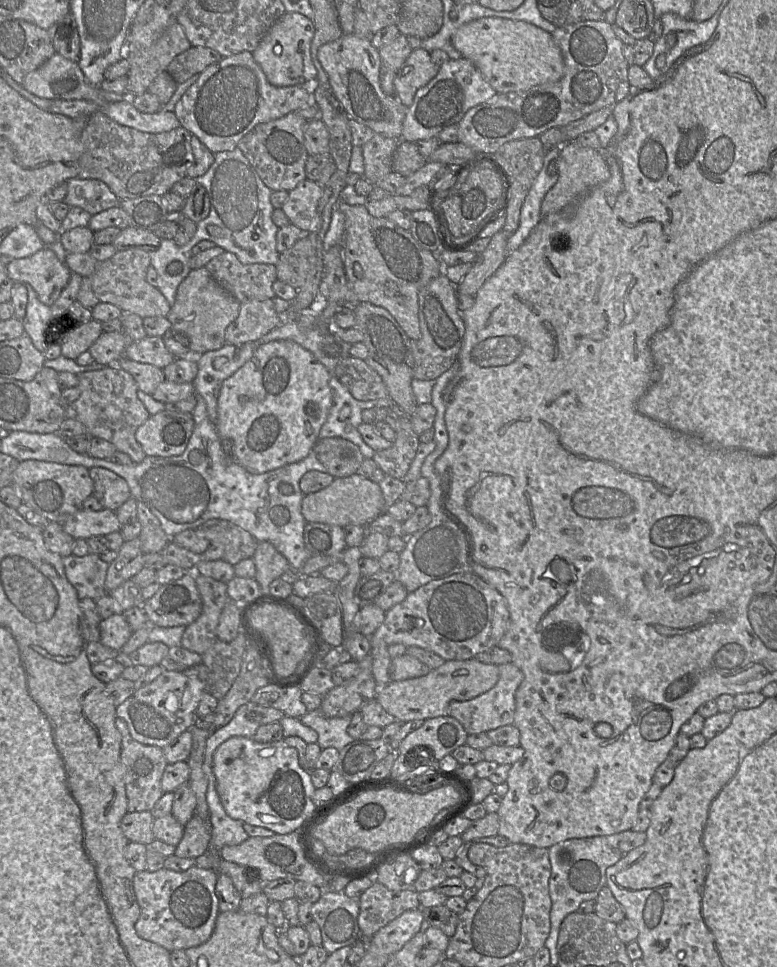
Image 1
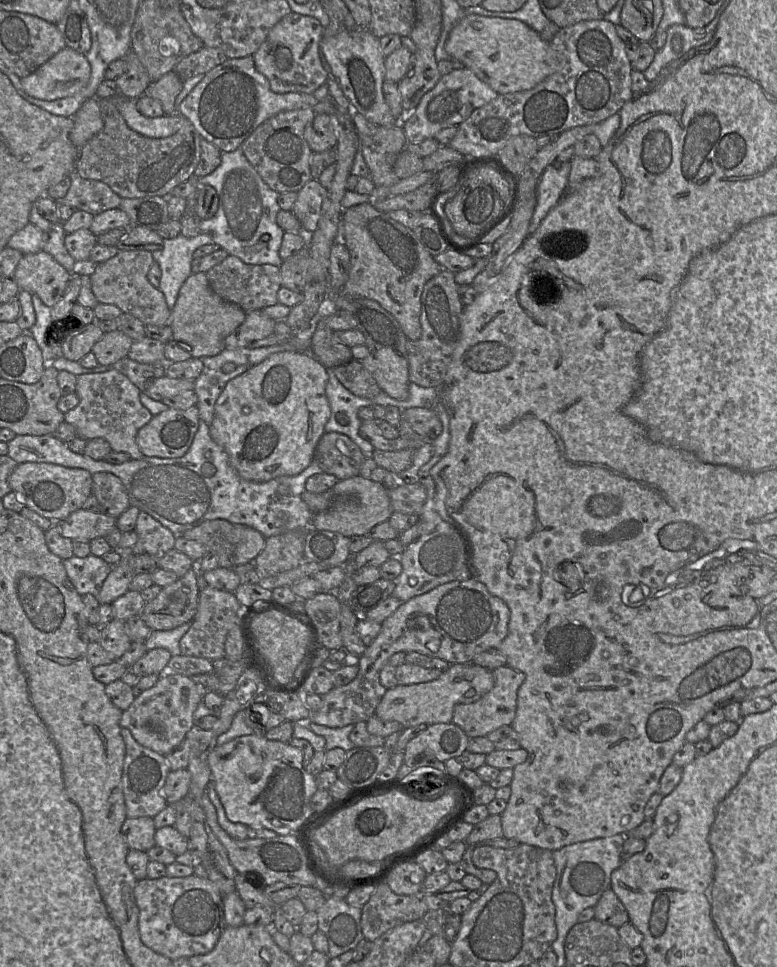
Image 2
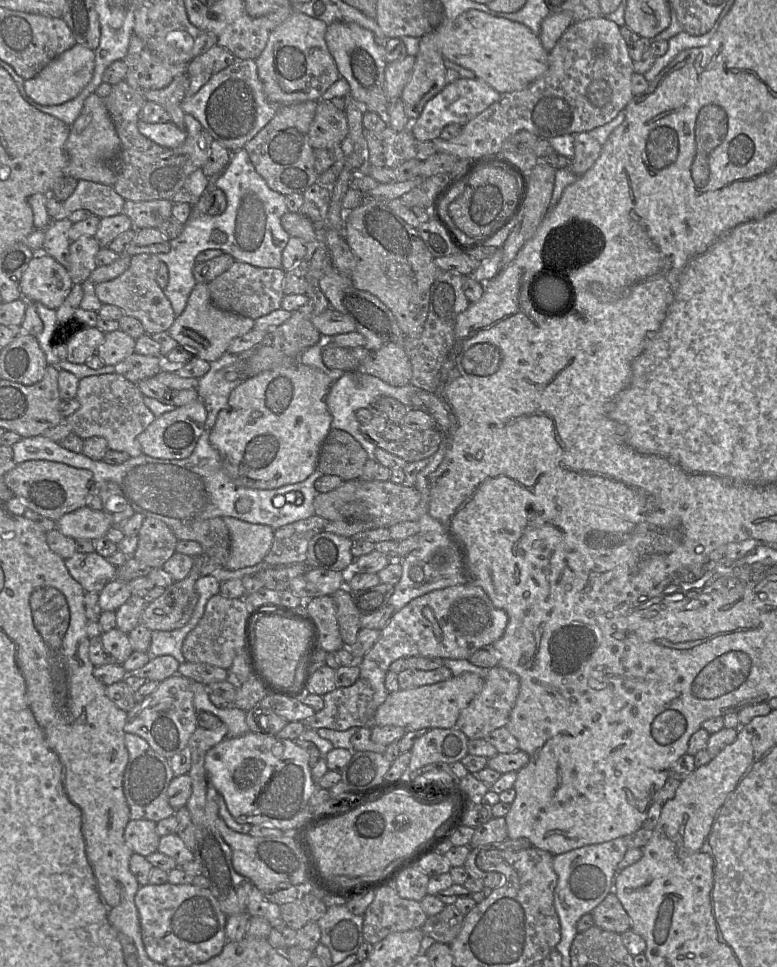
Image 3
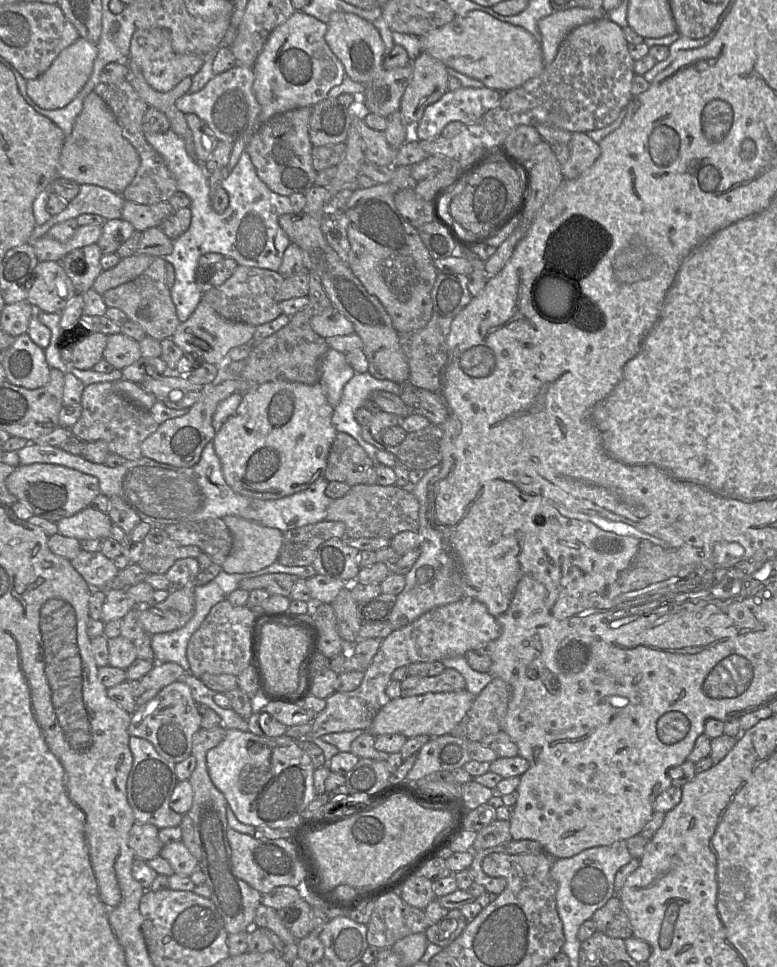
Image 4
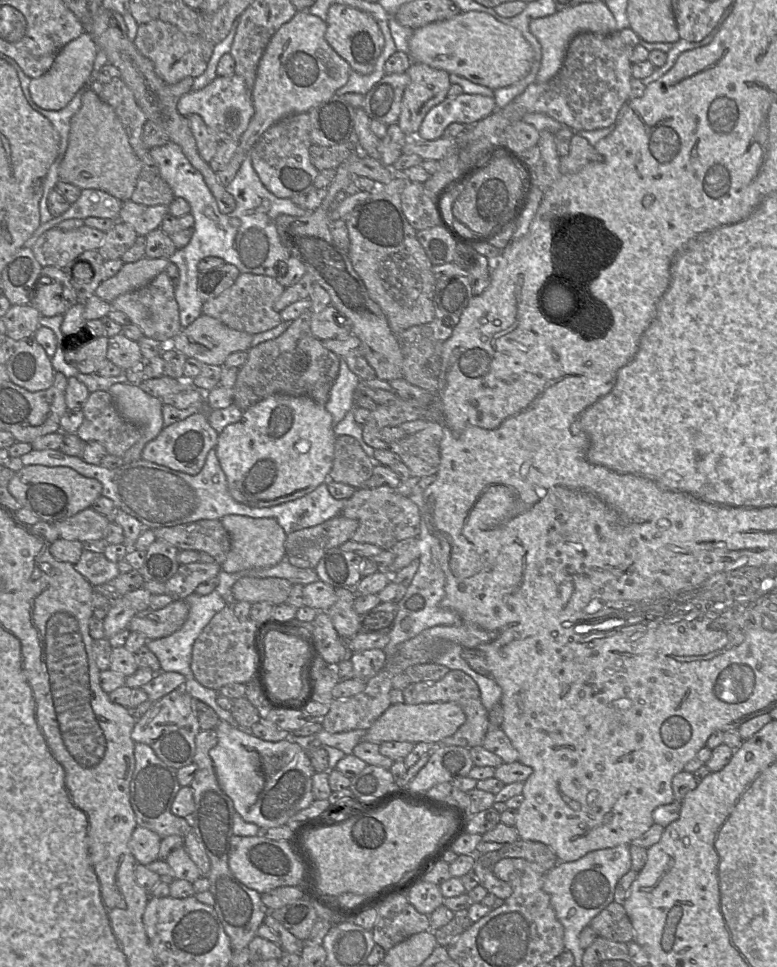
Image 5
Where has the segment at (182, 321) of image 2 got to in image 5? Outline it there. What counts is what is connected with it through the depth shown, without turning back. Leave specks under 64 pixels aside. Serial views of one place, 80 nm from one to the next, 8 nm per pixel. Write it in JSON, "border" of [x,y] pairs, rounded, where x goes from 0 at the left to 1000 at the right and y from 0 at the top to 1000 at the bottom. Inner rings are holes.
{"border":[[[260,325],[236,339],[218,356],[239,369],[287,380],[297,365],[319,363],[324,350],[323,345],[297,340],[282,331]]]}

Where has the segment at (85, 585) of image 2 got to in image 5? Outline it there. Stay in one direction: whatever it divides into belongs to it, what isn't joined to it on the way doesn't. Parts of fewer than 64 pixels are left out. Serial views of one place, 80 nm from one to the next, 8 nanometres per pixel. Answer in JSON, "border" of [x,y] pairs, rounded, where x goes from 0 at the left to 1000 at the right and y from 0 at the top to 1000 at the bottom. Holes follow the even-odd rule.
{"border":[[[109,569],[103,579],[95,584],[98,590],[124,607],[134,604],[154,594],[151,583],[139,579],[134,572]]]}

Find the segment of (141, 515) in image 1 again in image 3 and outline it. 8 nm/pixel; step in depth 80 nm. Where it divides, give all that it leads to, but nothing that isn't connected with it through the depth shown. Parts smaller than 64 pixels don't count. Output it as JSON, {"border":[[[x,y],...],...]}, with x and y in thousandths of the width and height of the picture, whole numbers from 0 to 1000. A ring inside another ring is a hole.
{"border":[[[187,535],[171,575],[196,588],[208,587],[227,571],[229,559],[223,548],[211,540],[197,535]]]}

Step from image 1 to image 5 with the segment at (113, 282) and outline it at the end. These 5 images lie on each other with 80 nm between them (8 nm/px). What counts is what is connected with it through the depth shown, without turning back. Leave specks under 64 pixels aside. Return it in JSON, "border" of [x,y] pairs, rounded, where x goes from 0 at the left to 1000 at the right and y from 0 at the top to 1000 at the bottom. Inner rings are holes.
{"border":[[[214,280],[203,283],[188,296],[152,306],[142,312],[142,315],[144,321],[161,324],[170,335],[183,341],[185,347],[211,357],[218,356],[236,340],[232,334],[229,313],[225,309],[225,297],[223,297]]]}

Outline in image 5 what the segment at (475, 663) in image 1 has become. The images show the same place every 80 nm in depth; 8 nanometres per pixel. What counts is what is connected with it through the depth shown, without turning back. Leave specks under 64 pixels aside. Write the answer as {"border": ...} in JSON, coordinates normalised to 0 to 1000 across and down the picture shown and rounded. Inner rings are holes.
{"border":[[[583,726],[503,728],[472,755],[466,766],[483,769],[505,766],[533,769],[539,767],[564,768],[583,760],[598,745],[600,740],[595,732]]]}

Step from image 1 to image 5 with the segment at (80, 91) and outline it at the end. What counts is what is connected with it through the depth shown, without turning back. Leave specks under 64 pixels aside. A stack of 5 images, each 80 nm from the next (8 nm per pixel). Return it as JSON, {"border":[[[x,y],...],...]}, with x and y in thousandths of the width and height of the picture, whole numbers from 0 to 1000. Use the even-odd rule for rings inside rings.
{"border":[[[115,33],[85,46],[72,58],[66,70],[54,79],[40,82],[37,95],[41,103],[58,114],[75,115],[86,110],[98,96],[112,91],[120,82],[120,67],[126,49]]]}

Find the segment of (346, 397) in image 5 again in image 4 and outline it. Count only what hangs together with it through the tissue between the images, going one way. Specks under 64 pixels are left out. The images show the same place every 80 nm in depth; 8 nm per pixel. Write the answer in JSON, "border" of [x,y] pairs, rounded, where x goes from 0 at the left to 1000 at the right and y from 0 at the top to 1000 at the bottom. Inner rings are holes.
{"border":[[[423,360],[416,368],[411,376],[411,396],[429,422],[436,418],[444,397],[457,386],[447,375],[444,366]]]}

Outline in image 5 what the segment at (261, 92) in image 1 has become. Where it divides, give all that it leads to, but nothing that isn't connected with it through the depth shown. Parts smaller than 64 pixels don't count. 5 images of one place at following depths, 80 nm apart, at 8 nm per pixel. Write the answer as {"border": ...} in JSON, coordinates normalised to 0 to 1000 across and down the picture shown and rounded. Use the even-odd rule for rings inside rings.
{"border":[[[305,77],[279,79],[270,87],[257,93],[247,93],[236,98],[228,107],[229,115],[237,119],[254,118],[260,121],[270,135],[282,146],[308,145],[317,135],[327,118],[324,95],[315,84]]]}

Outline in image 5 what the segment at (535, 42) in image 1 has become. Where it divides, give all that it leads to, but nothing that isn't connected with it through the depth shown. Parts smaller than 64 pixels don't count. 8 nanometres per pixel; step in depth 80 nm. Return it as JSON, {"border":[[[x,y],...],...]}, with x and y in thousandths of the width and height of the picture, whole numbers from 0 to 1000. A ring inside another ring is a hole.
{"border":[[[595,12],[579,20],[533,30],[525,41],[532,65],[575,73],[637,94],[673,82],[682,73],[687,52],[664,29],[642,23],[624,12]]]}

